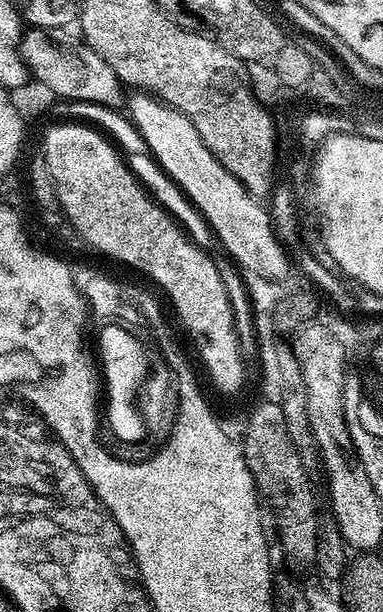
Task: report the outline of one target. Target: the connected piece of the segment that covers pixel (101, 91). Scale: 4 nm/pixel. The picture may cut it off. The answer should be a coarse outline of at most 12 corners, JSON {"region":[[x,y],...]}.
{"region":[[45,28],[19,42],[30,79],[60,101],[118,109],[125,85],[78,39]]}

